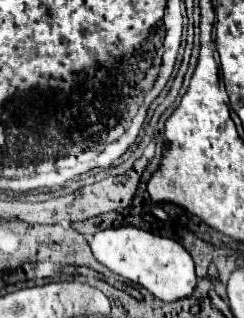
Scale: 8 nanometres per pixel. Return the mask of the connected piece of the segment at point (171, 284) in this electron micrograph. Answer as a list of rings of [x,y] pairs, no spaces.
[[[121,226],[121,228],[97,232],[91,238],[89,246],[93,250],[93,256],[99,262],[107,264],[109,270],[113,270],[115,274],[129,276],[129,280],[141,284],[143,288],[147,288],[153,296],[157,296],[163,302],[187,298],[195,288],[197,276],[195,276],[193,260],[189,252],[171,238],[155,236],[135,226]]]

